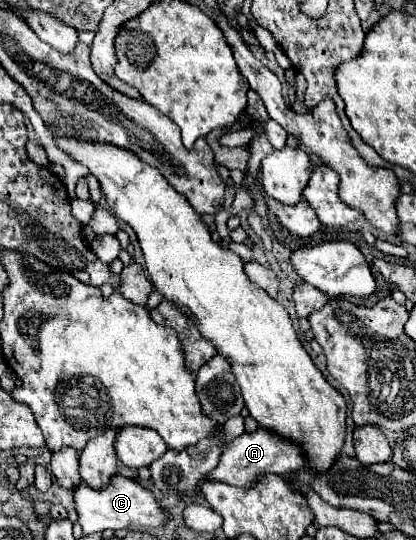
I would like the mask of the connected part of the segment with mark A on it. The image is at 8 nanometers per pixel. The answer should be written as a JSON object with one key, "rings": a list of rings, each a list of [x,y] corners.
{"rings":[[[258,426],[254,432],[244,432],[242,436],[234,438],[222,452],[220,464],[206,476],[206,480],[226,482],[230,486],[252,486],[260,474],[280,474],[286,476],[288,472],[296,472],[306,466],[304,460],[304,448],[296,446],[292,440],[284,440],[282,436],[276,436],[274,432],[268,432],[266,428]]]}

